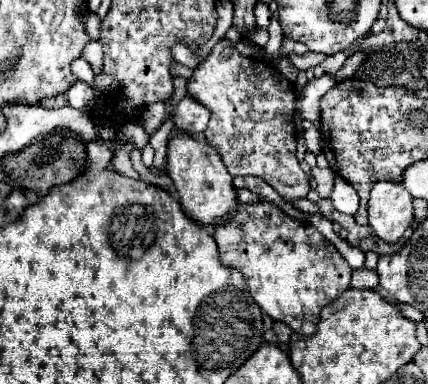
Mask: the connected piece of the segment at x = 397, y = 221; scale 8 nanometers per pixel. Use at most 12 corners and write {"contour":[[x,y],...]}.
{"contour":[[378,182],[368,222],[378,238],[398,242],[412,220],[402,184]]}

